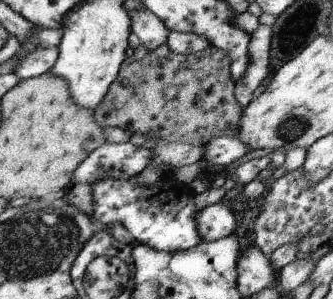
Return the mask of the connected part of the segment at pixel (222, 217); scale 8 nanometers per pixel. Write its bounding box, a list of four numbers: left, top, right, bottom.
[197,202,239,242]

